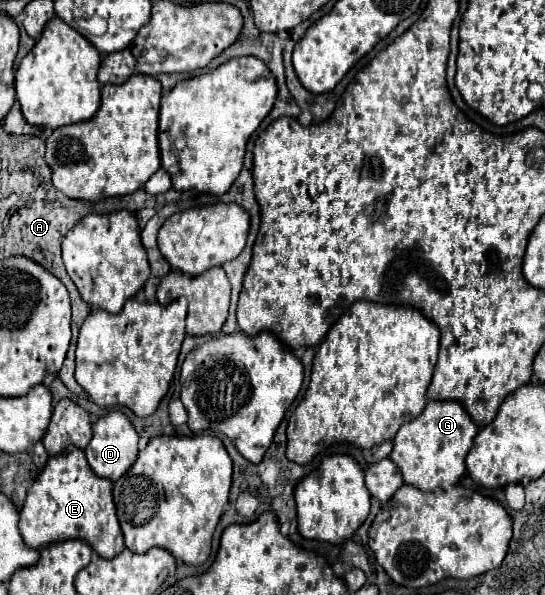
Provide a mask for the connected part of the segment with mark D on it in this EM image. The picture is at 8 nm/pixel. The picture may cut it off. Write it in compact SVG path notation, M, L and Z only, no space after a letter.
M113 410L93 424L93 438L85 448L85 456L97 476L105 476L115 482L129 470L129 466L137 458L137 444L139 444L139 434L135 432L131 420L123 412Z

